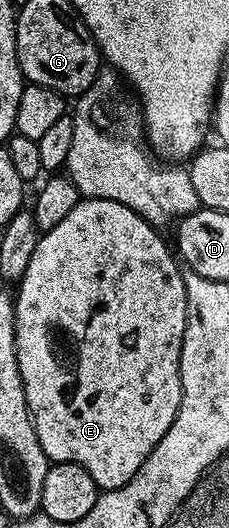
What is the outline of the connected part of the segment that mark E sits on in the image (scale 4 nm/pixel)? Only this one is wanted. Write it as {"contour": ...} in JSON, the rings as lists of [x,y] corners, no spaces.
{"contour":[[[81,199],[79,204],[58,222],[50,231],[41,235],[26,274],[18,281],[20,292],[16,297],[16,353],[18,370],[22,374],[22,386],[26,390],[26,402],[38,434],[38,442],[52,464],[77,464],[94,478],[97,489],[121,488],[146,462],[146,458],[162,442],[166,430],[178,414],[182,402],[182,382],[180,381],[180,359],[182,342],[186,334],[188,317],[188,295],[184,285],[184,274],[173,249],[164,245],[159,231],[144,221],[130,206],[113,200]]]}

